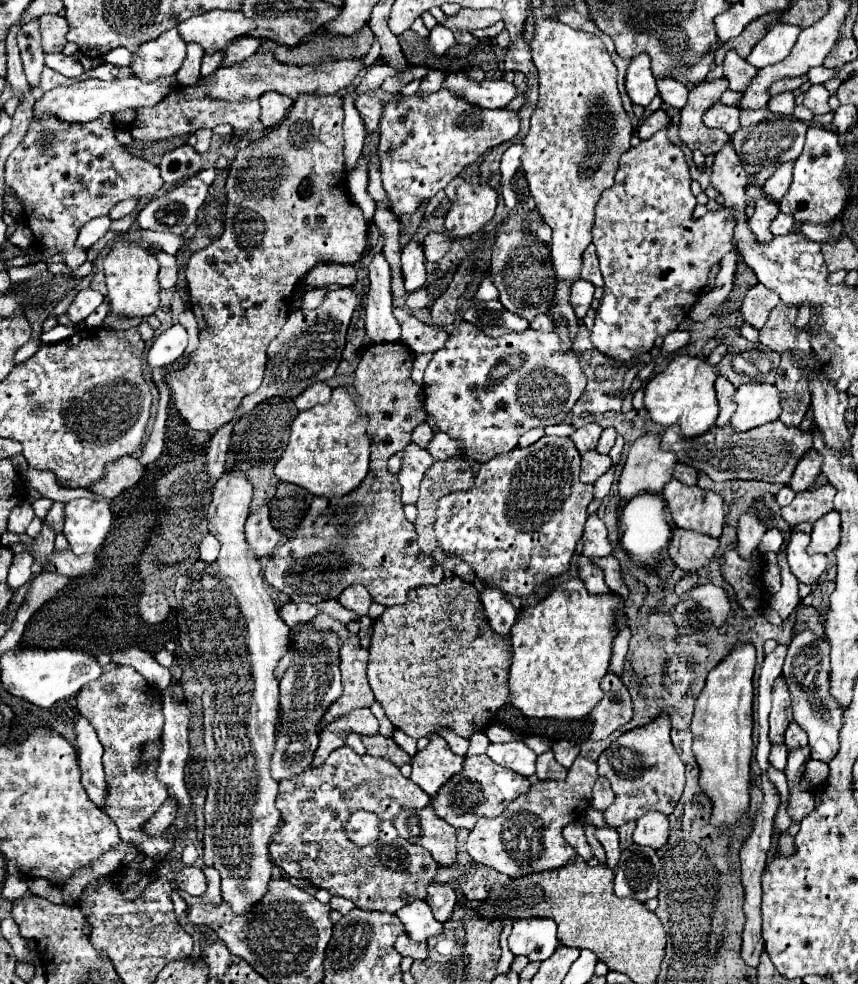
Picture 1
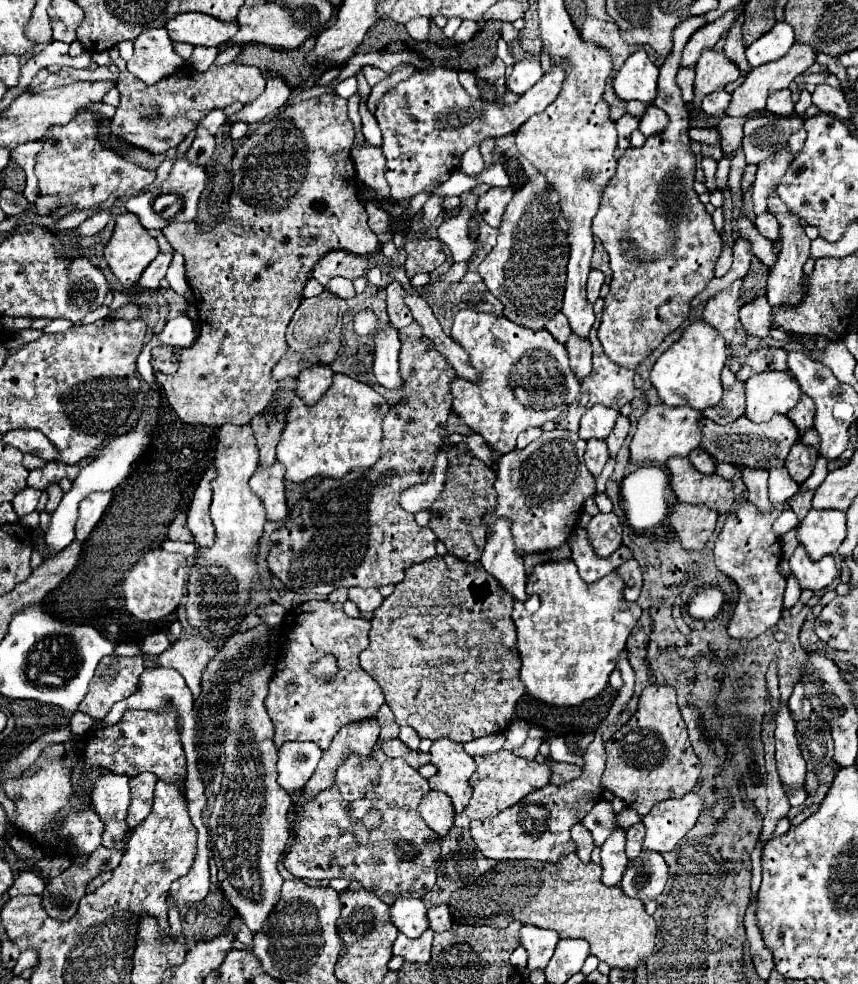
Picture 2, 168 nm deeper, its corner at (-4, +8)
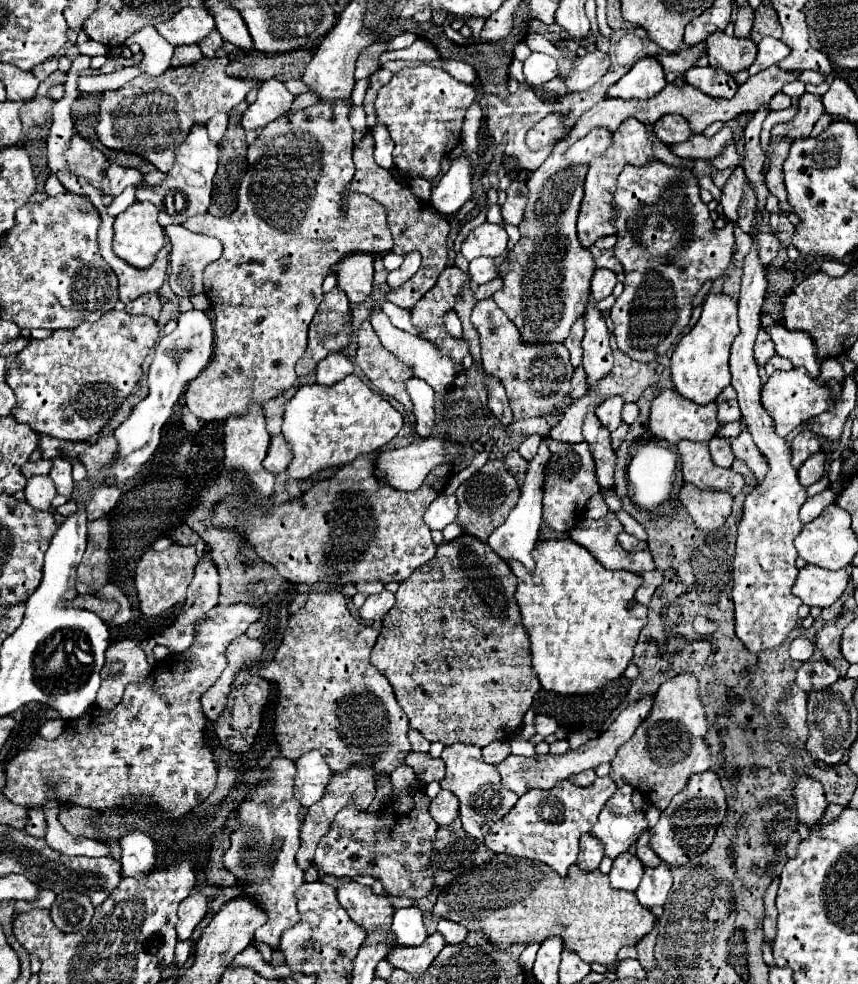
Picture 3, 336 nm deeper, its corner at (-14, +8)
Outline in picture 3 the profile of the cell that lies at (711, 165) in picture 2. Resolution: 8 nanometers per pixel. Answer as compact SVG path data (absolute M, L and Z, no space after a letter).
M738 166L730 174L730 178L726 180L722 194L720 194L720 206L726 214L726 218L732 222L736 222L736 208L738 208L738 202L742 198L742 184L744 184L744 170Z

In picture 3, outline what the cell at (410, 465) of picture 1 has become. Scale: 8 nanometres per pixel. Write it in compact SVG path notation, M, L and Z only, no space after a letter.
M440 494L436 500L432 500L432 504L426 508L424 512L424 522L432 528L432 530L444 530L446 524L454 522L458 512L458 504L456 504L456 496L446 496Z

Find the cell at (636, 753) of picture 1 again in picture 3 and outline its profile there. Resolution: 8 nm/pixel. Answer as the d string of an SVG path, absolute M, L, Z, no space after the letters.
M680 674L658 688L650 716L618 750L616 758L612 760L610 776L618 780L618 786L630 782L630 778L644 778L646 788L640 788L640 792L658 810L664 810L688 784L692 774L700 774L710 768L710 750L704 742L704 734L706 718L698 698L698 682L690 674Z

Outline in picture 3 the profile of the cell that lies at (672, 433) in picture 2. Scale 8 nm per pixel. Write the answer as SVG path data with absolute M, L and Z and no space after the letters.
M664 390L658 394L652 402L650 408L650 436L654 440L664 442L666 446L678 446L682 440L690 442L710 442L718 430L718 420L716 420L716 404L710 402L706 406L698 406L686 398L682 398L674 390Z

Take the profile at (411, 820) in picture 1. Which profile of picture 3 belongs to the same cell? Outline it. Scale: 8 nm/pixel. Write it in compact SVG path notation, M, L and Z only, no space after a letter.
M440 790L438 796L432 798L430 802L430 812L432 812L432 818L438 822L438 826L448 826L460 812L458 798L448 790Z

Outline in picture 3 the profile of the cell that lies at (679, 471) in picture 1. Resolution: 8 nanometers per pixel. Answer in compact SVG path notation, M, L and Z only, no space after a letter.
M714 438L710 440L710 454L712 454L712 462L720 468L730 468L732 462L734 462L734 454L732 454L732 448L730 444L726 444L726 440L722 438Z

